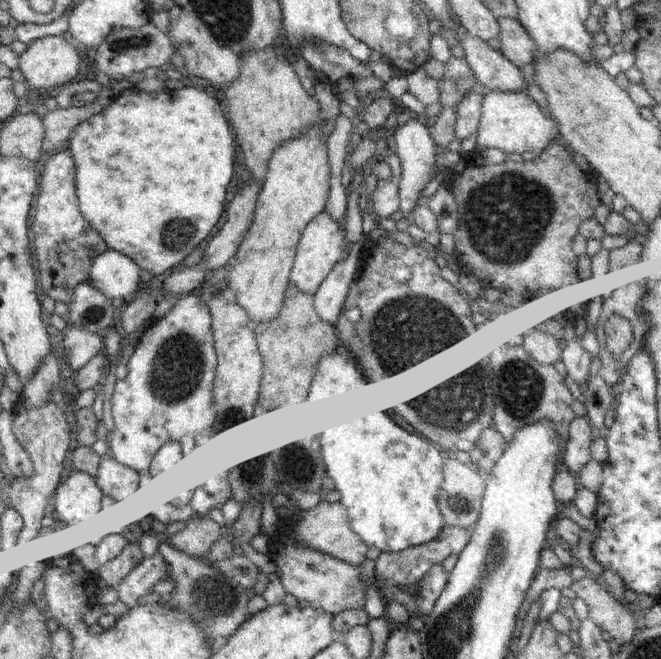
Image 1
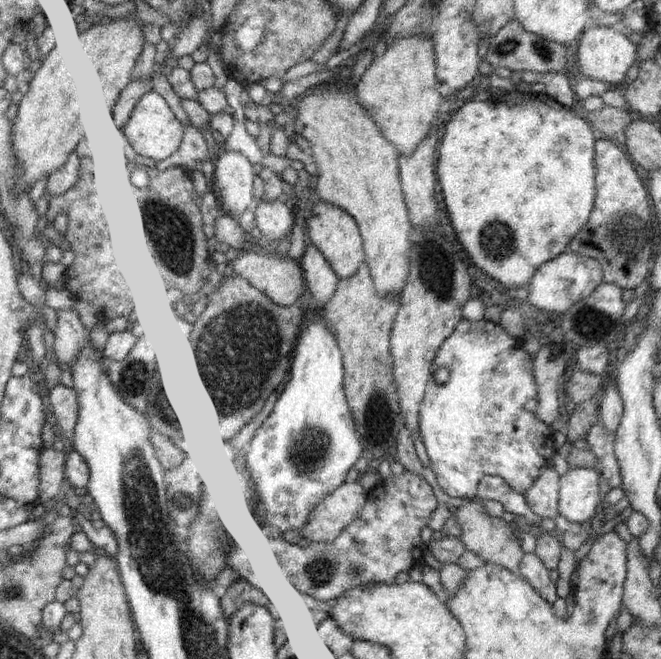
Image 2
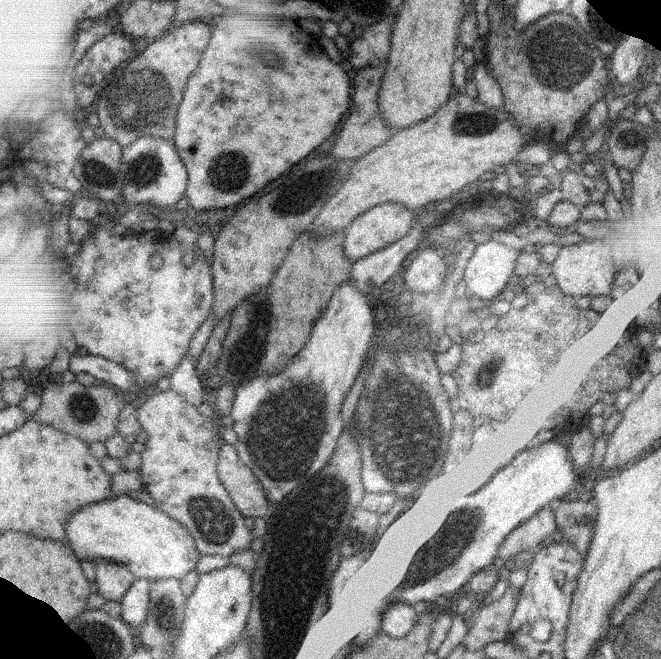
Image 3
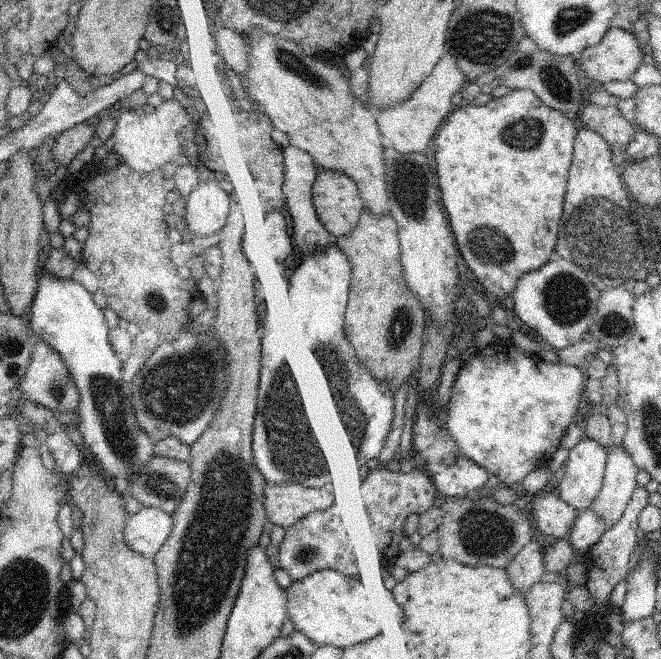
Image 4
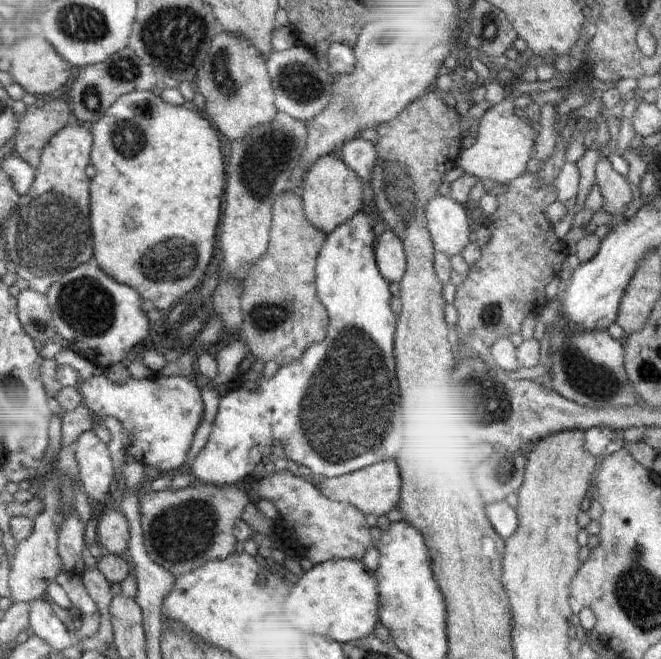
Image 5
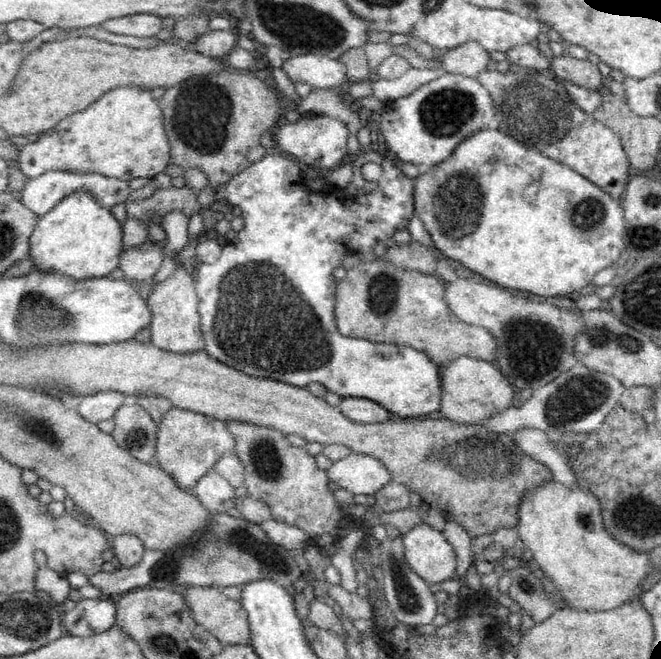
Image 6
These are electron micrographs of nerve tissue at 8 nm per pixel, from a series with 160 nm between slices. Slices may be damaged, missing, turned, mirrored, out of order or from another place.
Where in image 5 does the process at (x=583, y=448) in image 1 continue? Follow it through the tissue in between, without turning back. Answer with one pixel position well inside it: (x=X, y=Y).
(x=586, y=366)

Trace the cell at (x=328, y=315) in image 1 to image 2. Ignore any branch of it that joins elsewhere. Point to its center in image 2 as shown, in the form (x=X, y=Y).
(x=321, y=281)

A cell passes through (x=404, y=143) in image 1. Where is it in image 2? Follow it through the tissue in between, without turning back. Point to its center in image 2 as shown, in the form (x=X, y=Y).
(x=234, y=175)

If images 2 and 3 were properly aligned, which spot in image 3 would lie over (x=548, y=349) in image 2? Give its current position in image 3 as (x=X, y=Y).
(x=131, y=223)

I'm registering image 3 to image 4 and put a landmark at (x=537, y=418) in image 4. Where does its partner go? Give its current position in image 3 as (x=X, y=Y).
(x=100, y=287)

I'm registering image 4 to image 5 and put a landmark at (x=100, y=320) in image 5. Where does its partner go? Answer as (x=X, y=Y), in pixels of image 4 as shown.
(x=561, y=316)

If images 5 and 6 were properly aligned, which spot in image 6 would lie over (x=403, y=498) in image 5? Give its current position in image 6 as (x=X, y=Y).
(x=147, y=328)

